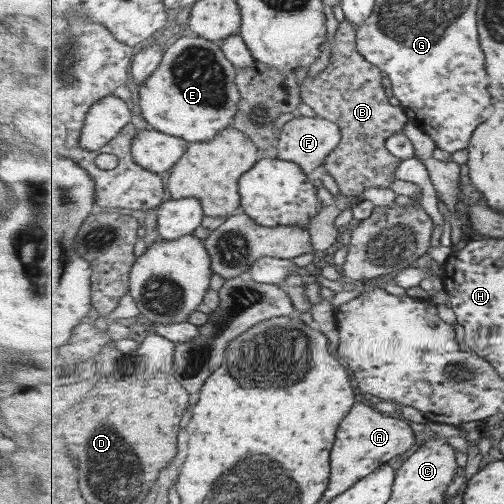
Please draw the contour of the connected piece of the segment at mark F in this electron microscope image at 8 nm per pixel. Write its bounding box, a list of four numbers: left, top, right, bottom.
[277,116,342,173]

